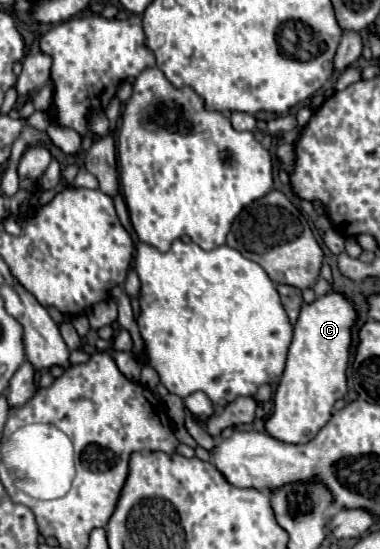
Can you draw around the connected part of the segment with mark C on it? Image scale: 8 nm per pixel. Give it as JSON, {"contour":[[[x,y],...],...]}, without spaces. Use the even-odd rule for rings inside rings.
{"contour":[[[325,294],[313,304],[301,308],[295,324],[293,342],[289,346],[285,372],[277,384],[273,414],[265,422],[265,430],[287,444],[305,444],[329,422],[333,404],[347,392],[347,354],[351,348],[351,326],[357,318],[353,304],[337,294]]]}

